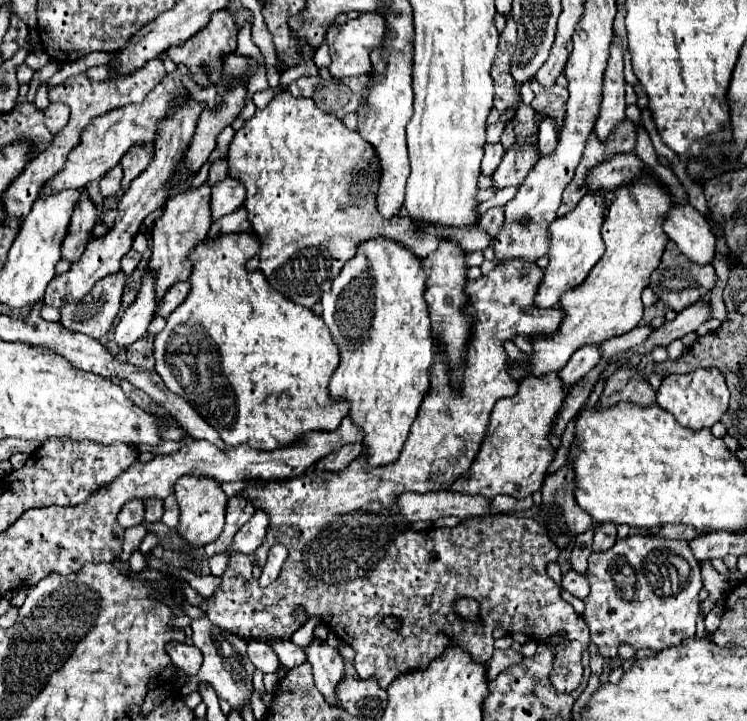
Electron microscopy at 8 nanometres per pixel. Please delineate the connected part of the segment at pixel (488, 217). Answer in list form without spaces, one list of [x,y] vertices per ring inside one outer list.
[[[492,207],[480,217],[480,227],[484,227],[484,231],[488,231],[492,239],[500,231],[502,223],[504,223],[504,207]]]

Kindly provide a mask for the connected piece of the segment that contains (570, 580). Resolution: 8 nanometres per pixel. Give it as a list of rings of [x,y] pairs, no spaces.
[[[570,569],[570,571],[564,575],[562,587],[564,587],[568,593],[572,593],[574,597],[578,597],[578,599],[584,599],[584,597],[590,593],[588,579],[586,579],[584,575],[576,573],[574,569]]]

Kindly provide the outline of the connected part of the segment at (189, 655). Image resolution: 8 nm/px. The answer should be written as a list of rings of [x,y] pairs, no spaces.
[[[170,641],[166,645],[166,653],[170,655],[172,665],[176,665],[178,669],[182,669],[186,675],[196,675],[198,673],[200,660],[203,660],[203,657],[200,649],[196,649],[194,645]]]

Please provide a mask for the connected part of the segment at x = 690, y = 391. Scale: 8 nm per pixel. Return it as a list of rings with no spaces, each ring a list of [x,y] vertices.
[[[696,369],[686,375],[670,375],[656,391],[656,403],[664,411],[672,413],[680,425],[692,429],[712,427],[716,421],[720,421],[728,409],[728,399],[730,391],[726,387],[724,375],[718,369]]]

